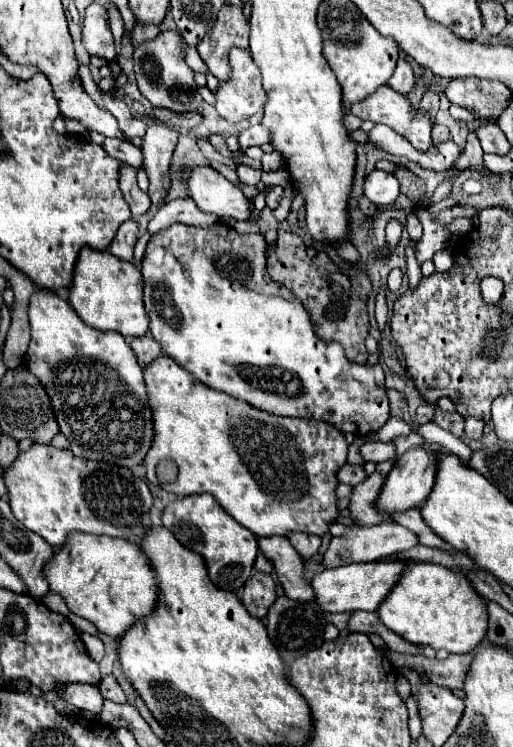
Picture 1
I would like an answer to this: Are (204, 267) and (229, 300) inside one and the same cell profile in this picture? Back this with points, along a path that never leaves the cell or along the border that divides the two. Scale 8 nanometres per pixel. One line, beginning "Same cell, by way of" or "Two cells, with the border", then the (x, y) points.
Same cell, by way of (218, 285)

